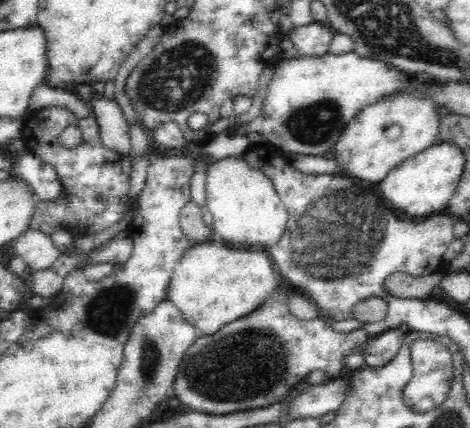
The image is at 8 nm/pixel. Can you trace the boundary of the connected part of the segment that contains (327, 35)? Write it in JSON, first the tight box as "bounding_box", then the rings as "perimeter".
{"bounding_box":[285,21,335,56],"perimeter":[[[314,21],[307,25],[295,26],[285,37],[290,38],[300,55],[320,56],[328,53],[330,40],[335,33],[326,22]]]}

